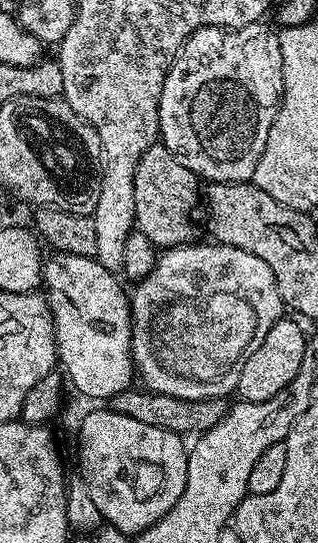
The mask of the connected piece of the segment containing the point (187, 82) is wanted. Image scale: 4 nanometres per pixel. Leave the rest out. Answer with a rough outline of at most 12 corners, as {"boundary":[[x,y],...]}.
{"boundary":[[265,22],[189,35],[160,143],[202,181],[252,181],[284,93]]}

